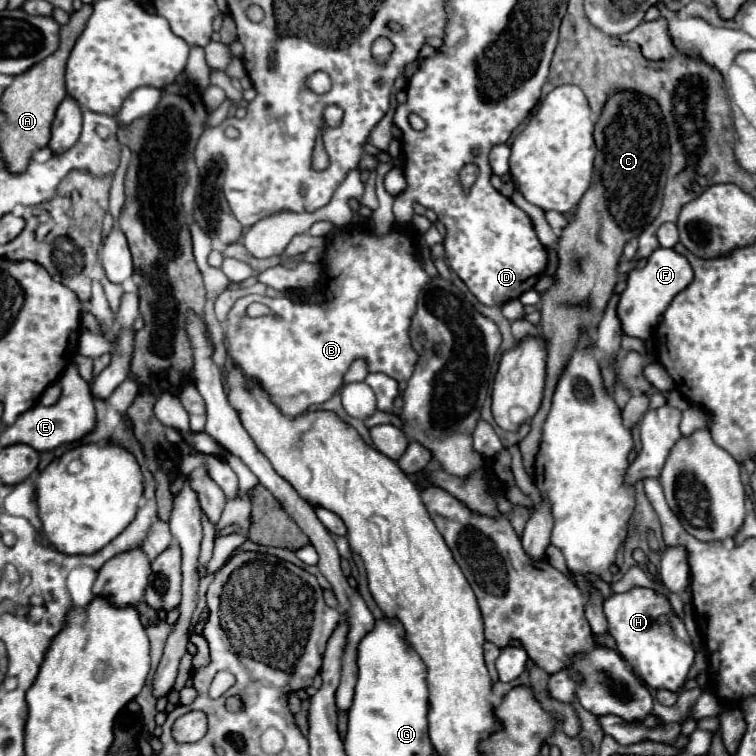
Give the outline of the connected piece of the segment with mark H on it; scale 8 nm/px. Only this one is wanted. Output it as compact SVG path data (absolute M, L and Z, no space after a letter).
M634 587L626 593L610 595L604 601L604 615L620 655L646 685L668 691L680 691L684 687L694 665L694 647L684 623L674 615L666 597L656 595L652 589Z

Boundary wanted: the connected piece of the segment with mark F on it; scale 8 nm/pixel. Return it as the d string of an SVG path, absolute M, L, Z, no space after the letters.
M656 249L642 269L632 269L628 273L626 289L620 293L620 301L616 307L618 319L622 323L622 331L630 337L648 339L658 325L660 315L672 303L672 299L684 291L692 283L692 267L686 257L678 255L674 249Z

